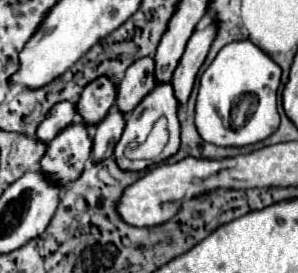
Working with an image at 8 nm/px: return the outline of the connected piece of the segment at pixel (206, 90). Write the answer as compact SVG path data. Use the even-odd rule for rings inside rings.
M231 42L215 56L199 82L195 126L205 142L215 146L249 146L265 140L280 124L277 114L279 66L253 42Z

